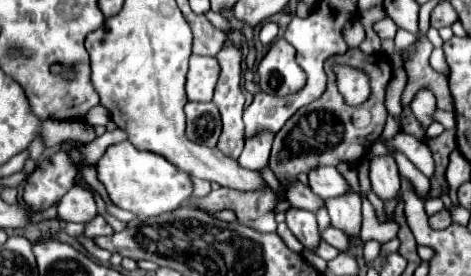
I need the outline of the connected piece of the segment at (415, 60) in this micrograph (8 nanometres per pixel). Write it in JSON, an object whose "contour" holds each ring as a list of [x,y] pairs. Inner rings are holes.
{"contour":[[[421,35],[415,41],[415,53],[411,53],[411,55],[403,53],[403,67],[409,75],[409,83],[405,87],[401,103],[409,105],[421,87],[429,87],[437,97],[437,107],[443,111],[453,111],[449,79],[447,79],[447,75],[441,75],[431,69],[431,65],[429,65],[431,51],[433,51],[433,45],[429,43],[429,39],[425,35]]]}

